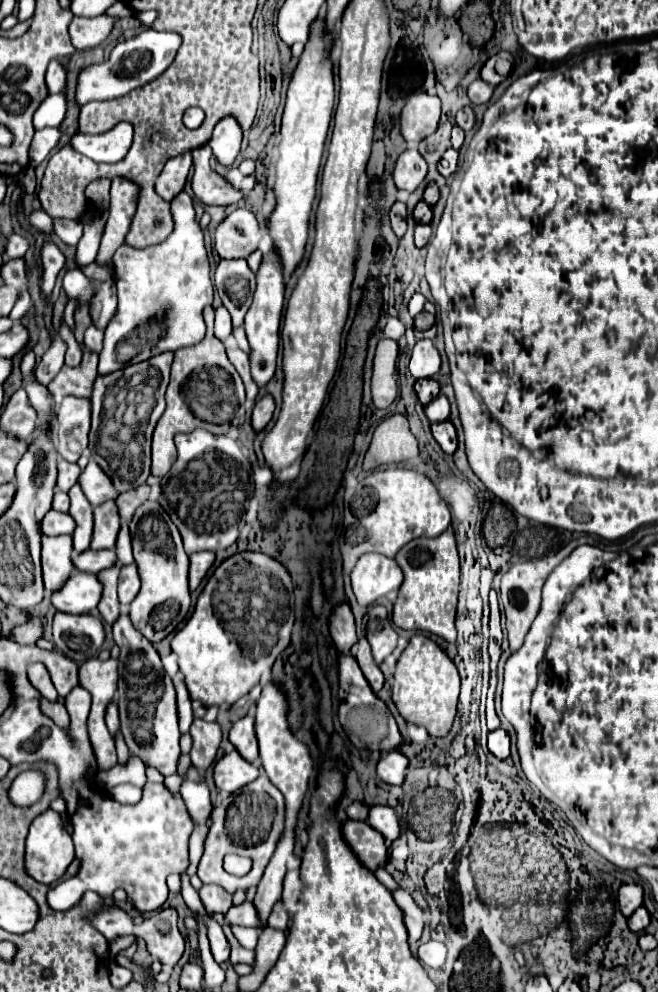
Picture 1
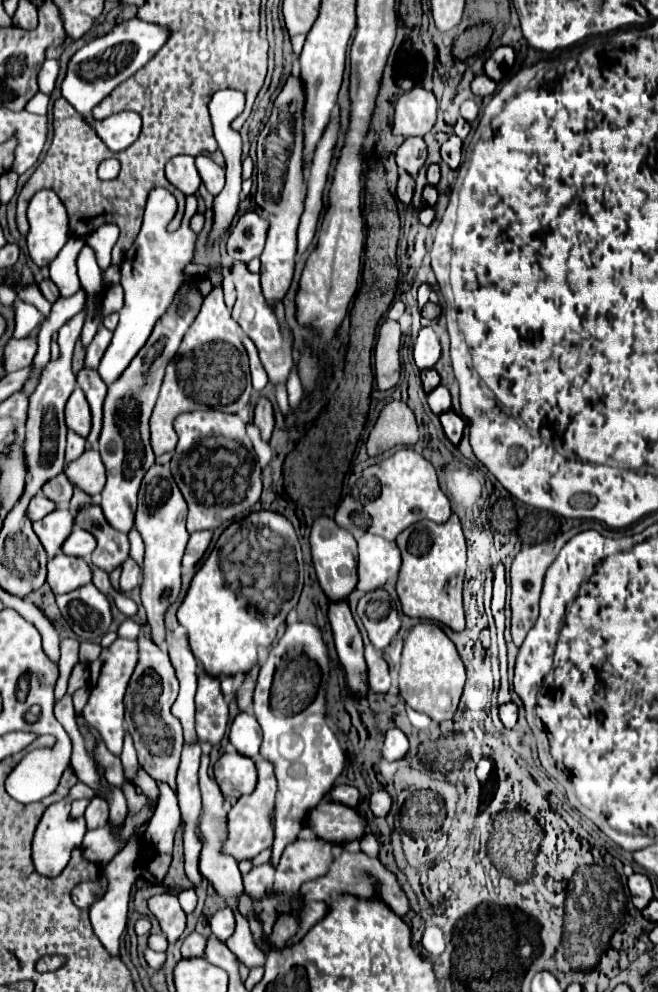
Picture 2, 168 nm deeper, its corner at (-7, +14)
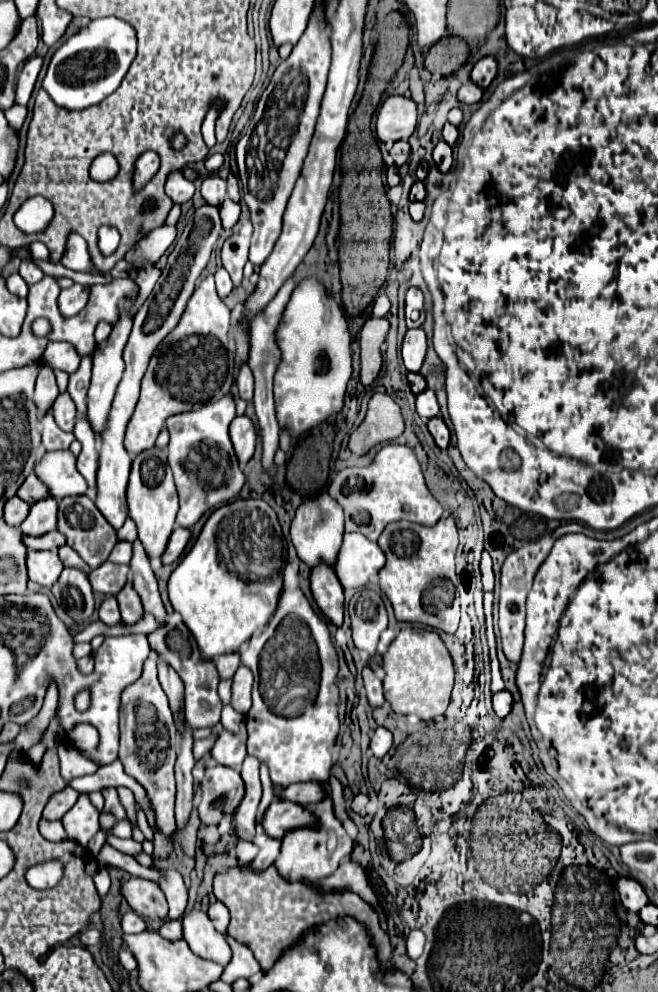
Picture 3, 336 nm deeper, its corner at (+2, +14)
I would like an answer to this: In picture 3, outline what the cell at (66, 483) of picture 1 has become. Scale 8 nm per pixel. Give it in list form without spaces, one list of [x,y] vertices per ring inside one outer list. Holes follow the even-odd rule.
[[[47,410],[41,424],[43,424],[43,446],[45,446],[45,450],[67,450],[71,446],[71,442],[75,440],[75,436],[71,432],[63,432],[55,424],[51,410]]]

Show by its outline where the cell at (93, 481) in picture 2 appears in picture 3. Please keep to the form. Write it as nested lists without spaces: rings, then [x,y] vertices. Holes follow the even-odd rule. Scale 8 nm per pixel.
[[[71,450],[45,452],[35,468],[39,480],[45,482],[49,496],[61,500],[71,494],[85,494],[87,482],[75,468],[75,456]]]

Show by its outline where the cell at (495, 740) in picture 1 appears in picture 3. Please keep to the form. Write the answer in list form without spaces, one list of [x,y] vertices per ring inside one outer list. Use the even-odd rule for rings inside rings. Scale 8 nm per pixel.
[[[501,690],[501,692],[493,694],[493,708],[495,708],[499,718],[505,718],[511,712],[511,702],[513,702],[513,698],[507,690]]]

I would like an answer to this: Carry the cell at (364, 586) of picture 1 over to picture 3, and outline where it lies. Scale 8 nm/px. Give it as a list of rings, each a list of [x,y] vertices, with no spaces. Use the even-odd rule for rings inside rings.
[[[347,532],[343,536],[343,546],[339,548],[339,560],[335,560],[335,572],[343,588],[361,588],[369,582],[371,576],[375,576],[385,566],[385,554],[377,546],[377,542],[367,540],[359,532]]]

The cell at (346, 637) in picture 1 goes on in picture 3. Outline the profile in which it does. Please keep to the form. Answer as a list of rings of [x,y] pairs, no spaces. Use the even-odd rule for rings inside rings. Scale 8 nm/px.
[[[327,492],[307,498],[297,508],[295,518],[291,522],[291,542],[293,542],[299,558],[307,566],[315,566],[321,560],[327,564],[333,564],[337,558],[337,552],[341,548],[341,542],[343,542],[343,508]]]

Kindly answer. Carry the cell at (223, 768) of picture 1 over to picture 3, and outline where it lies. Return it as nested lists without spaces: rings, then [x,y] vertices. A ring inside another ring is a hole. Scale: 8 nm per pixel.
[[[211,766],[201,782],[199,814],[233,814],[243,800],[245,786],[237,770],[227,766]]]

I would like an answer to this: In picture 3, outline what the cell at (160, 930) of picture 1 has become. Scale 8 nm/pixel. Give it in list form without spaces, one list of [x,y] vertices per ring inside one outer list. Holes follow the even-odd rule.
[[[131,876],[121,884],[121,894],[129,906],[143,918],[167,918],[167,900],[157,882]]]

